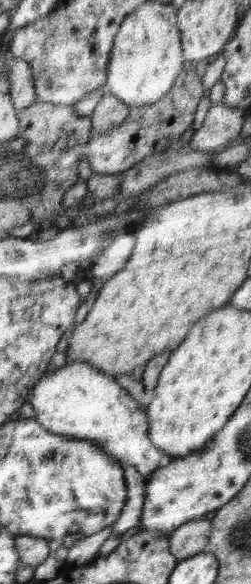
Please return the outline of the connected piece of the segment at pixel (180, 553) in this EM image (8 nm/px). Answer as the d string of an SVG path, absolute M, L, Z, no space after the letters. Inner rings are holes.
M209 517L184 523L169 536L169 547L177 562L203 552L212 534Z

